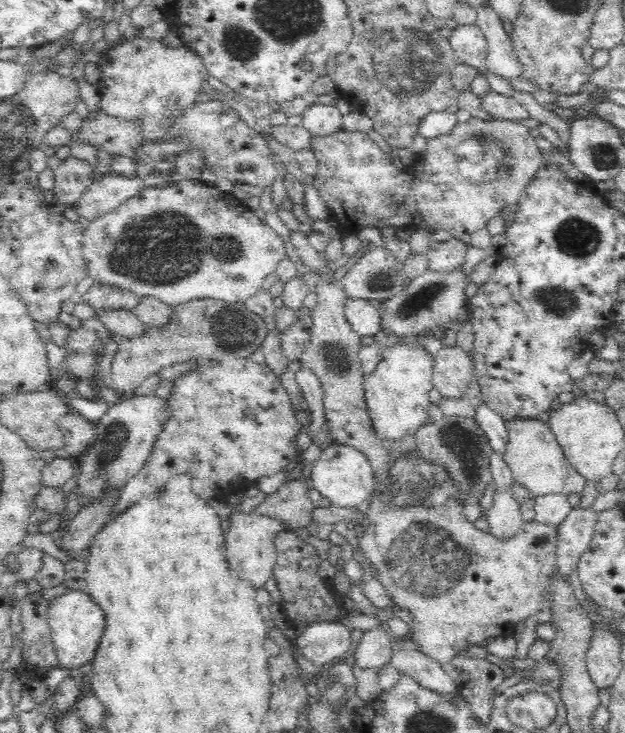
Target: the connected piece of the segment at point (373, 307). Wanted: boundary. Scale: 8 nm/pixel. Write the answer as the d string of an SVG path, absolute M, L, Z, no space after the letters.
M348 298L345 314L351 328L361 337L374 337L381 330L377 303L365 299Z

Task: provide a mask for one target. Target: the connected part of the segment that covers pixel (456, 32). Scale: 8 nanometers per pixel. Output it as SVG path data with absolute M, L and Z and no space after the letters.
M459 25L452 30L449 45L457 64L467 64L474 68L486 68L488 56L487 38L477 25Z

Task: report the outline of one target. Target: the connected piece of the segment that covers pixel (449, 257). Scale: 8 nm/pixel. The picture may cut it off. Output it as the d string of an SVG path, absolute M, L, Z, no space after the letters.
M450 238L444 242L433 240L427 250L429 269L448 272L464 264L466 250L470 244L459 238Z

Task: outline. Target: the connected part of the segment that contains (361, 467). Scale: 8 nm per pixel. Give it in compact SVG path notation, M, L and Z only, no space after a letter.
M337 442L323 449L313 463L310 476L312 486L336 506L350 508L361 505L374 490L374 473L369 458L356 448Z

